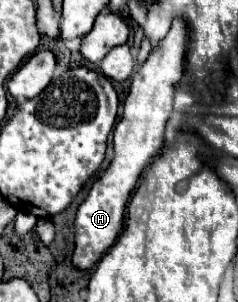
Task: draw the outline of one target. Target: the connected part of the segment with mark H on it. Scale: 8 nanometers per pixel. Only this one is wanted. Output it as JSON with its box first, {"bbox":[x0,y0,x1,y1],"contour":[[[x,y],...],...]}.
{"bbox":[72,16,188,270],"contour":[[[180,16],[172,20],[172,28],[164,40],[150,52],[148,60],[134,74],[128,98],[124,102],[124,116],[114,130],[114,160],[110,168],[94,182],[86,200],[80,204],[74,224],[74,254],[72,262],[80,270],[92,268],[100,256],[116,242],[124,224],[124,206],[136,188],[142,170],[156,158],[164,146],[164,126],[172,112],[176,84],[184,74],[184,60],[188,50],[188,22]]]}

